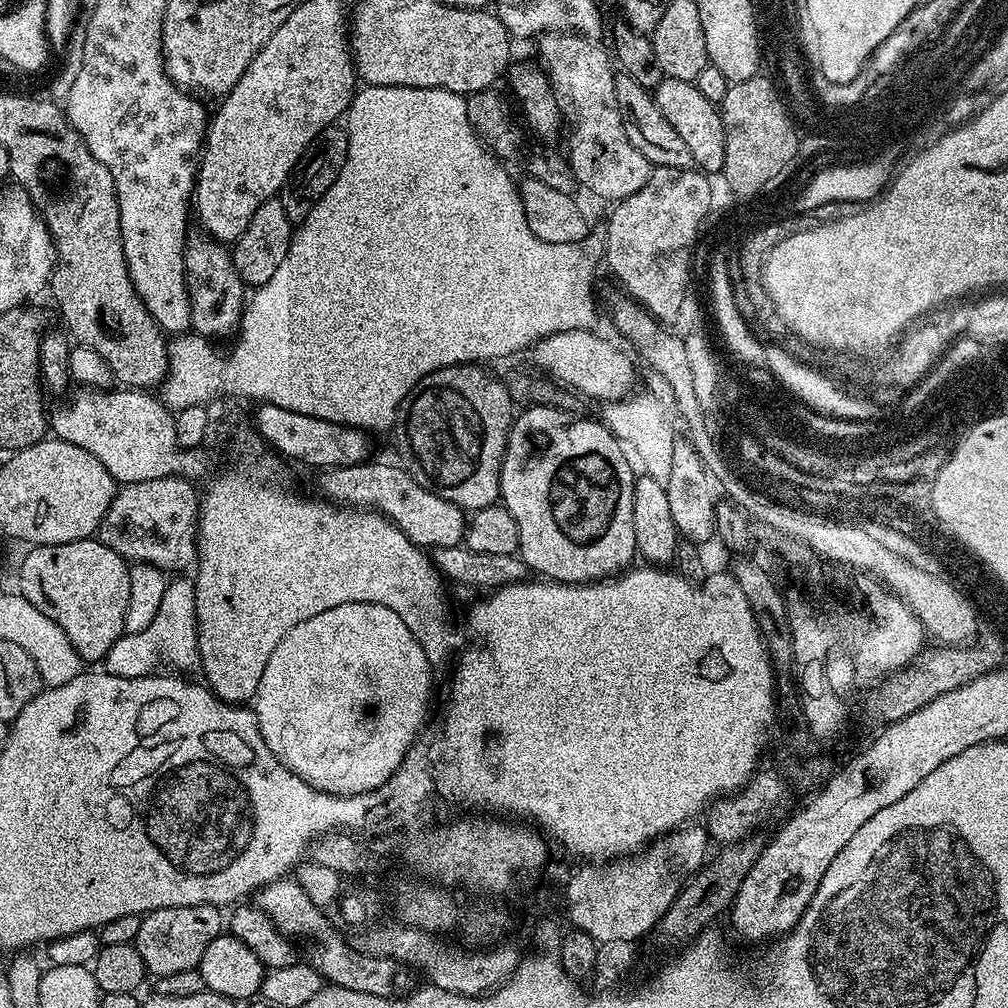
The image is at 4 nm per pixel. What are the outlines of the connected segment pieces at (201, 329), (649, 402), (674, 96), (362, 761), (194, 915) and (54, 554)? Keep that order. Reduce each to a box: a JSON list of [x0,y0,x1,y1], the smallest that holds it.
[[184,230,246,336],[603,375,676,486],[654,76,726,174],[252,602,434,796],[134,904,222,976],[18,538,130,661]]

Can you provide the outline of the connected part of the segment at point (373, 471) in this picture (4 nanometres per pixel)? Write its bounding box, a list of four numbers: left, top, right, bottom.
[316,462,466,550]

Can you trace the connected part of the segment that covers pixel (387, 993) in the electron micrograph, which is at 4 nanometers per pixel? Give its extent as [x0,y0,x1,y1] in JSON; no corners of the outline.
[254,878,413,998]

